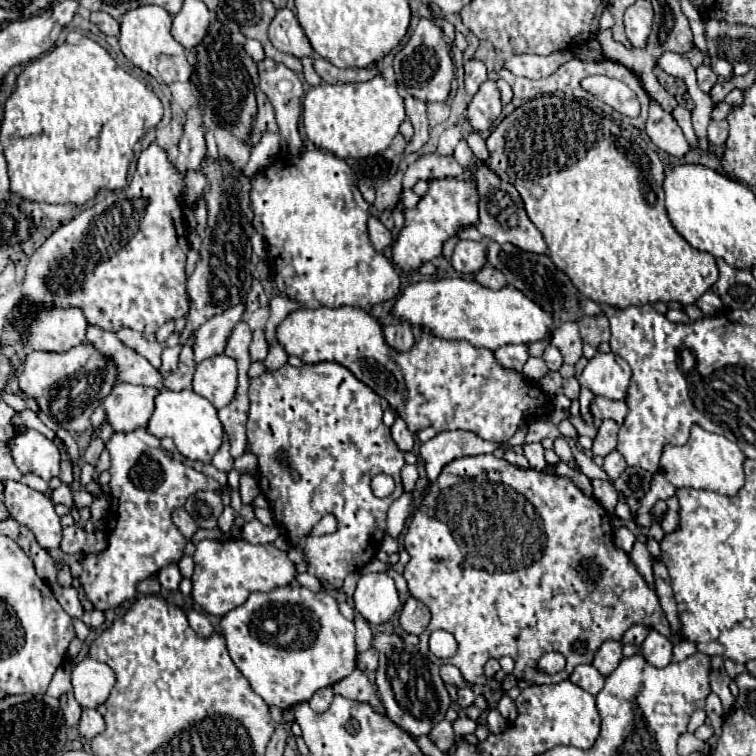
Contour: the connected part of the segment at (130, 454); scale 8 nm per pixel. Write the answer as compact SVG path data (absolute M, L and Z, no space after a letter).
M137 427L131 433L115 431L109 437L109 441L105 443L105 449L111 453L111 467L109 467L111 507L107 513L107 549L99 555L85 555L81 561L81 565L83 565L81 585L85 589L87 599L101 611L115 609L123 601L133 599L137 593L135 585L141 579L147 579L147 577L159 573L165 565L171 565L173 561L177 561L177 563L181 561L187 539L179 533L179 529L171 521L173 511L183 507L185 501L197 491L219 491L221 489L221 485L213 477L209 477L201 471L195 471L193 467L189 467L181 459L177 459L173 453L163 449L159 439L153 437L145 427Z

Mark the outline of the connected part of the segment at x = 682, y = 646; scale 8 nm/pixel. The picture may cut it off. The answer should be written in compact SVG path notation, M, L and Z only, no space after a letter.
M682 640L673 648L673 662L684 661L687 657L697 652L697 644L691 641Z

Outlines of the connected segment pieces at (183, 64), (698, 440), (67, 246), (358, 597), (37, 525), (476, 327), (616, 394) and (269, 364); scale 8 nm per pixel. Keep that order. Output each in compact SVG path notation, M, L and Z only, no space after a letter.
M143 5L123 13L121 17L121 33L119 33L119 47L123 55L141 71L155 77L159 83L173 83L173 81L189 81L191 67L185 59L185 49L173 39L171 35L172 17L161 9L159 5Z
M701 427L691 429L691 437L685 445L681 447L665 447L663 457L661 457L661 475L673 483L677 489L691 487L691 489L709 489L717 491L721 495L735 497L745 483L743 475L743 461L745 455L741 453L739 445L729 441L723 435L709 433Z
M155 143L149 145L141 153L137 171L125 189L109 193L103 201L59 227L33 253L23 275L21 303L31 305L33 311L41 309L41 305L57 305L59 309L77 307L85 313L87 321L99 329L117 333L129 327L145 337L153 335L163 323L185 317L189 313L189 297L185 291L189 241L181 213L181 179L181 173L175 171L167 153Z
M367 573L357 581L353 595L355 609L369 623L385 623L399 607L399 595L395 581L387 573Z
M7 481L5 483L5 507L11 515L21 525L27 525L37 543L43 549L57 549L63 537L63 527L61 519L55 513L55 505L39 491L17 483L17 481Z
M439 279L409 285L393 307L395 315L417 327L429 327L443 339L465 339L475 347L499 349L509 343L547 341L557 327L553 313L541 309L513 285L503 289L487 289L471 279Z
M595 353L595 357L587 363L587 367L577 379L581 387L587 387L595 395L603 395L615 401L625 401L631 377L633 373L627 361L623 361L613 353Z
M273 343L271 345L271 349L269 349L269 355L267 355L267 359L263 361L265 363L265 367L269 369L269 371L273 371L273 369L279 369L279 367L283 367L285 363L287 363L287 353L285 353L285 349L279 345L279 343Z

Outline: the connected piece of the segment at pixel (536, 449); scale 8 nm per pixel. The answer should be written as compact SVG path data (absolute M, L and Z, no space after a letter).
M524 443L522 445L522 449L524 455L528 459L529 467L532 469L536 469L538 471L542 471L546 468L547 462L544 458L544 448L539 444L527 444Z

